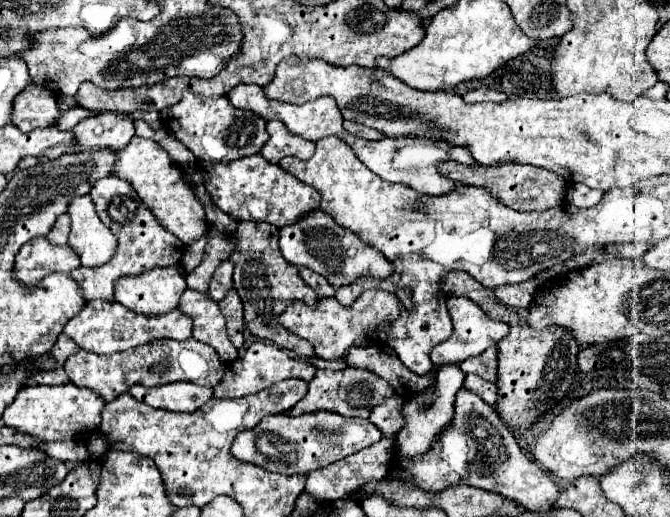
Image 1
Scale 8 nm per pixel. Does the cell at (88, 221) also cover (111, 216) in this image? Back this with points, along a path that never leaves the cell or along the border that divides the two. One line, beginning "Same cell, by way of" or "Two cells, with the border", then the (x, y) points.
Two cells, with the border (81, 265), (88, 268), (103, 266), (114, 257), (118, 245), (115, 234), (100, 220), (96, 205), (89, 195)

